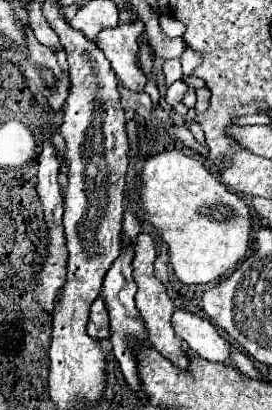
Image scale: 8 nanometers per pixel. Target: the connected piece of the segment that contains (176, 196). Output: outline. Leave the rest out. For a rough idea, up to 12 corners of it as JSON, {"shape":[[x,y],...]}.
{"shape":[[180,150],[148,156],[136,204],[182,284],[250,250],[250,214]]}

